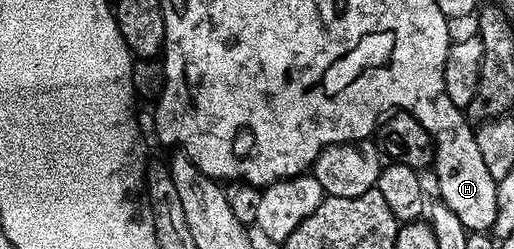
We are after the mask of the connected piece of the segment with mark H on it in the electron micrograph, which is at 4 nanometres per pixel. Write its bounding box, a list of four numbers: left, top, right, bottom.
[432,115,498,232]

